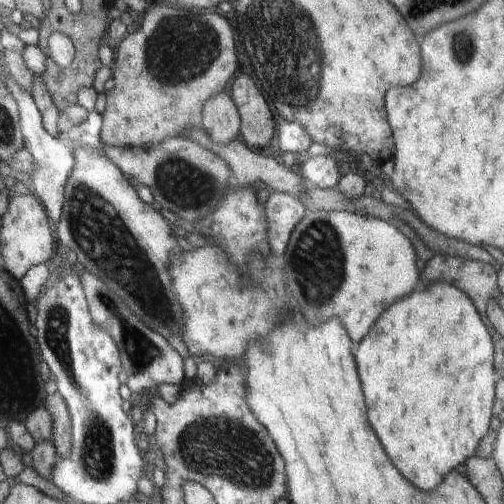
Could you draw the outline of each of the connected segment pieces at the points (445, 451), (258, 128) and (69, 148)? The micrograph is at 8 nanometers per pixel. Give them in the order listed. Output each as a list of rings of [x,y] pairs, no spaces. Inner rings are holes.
[[[450,283],[436,284],[430,290],[412,294],[382,314],[378,326],[370,330],[370,338],[358,348],[358,370],[362,370],[362,386],[366,386],[366,402],[370,402],[370,422],[382,438],[382,446],[390,450],[390,458],[398,462],[398,470],[422,486],[434,490],[440,478],[476,456],[478,442],[490,428],[492,402],[495,399],[492,337],[470,297]]]
[[[239,74],[229,95],[241,118],[240,139],[250,146],[268,146],[276,126],[266,100],[258,92],[252,78]]]
[[[9,73],[5,76],[5,83],[17,102],[19,127],[23,136],[24,148],[28,150],[33,158],[29,187],[32,192],[38,195],[38,198],[42,199],[42,204],[46,207],[46,212],[50,215],[51,221],[57,224],[60,221],[64,206],[65,184],[69,180],[70,173],[75,165],[73,150],[78,145],[90,145],[98,142],[101,126],[103,125],[102,115],[97,113],[96,110],[89,112],[88,119],[81,125],[73,124],[68,130],[62,130],[58,135],[52,136],[44,128],[41,112],[36,106],[32,93]]]

